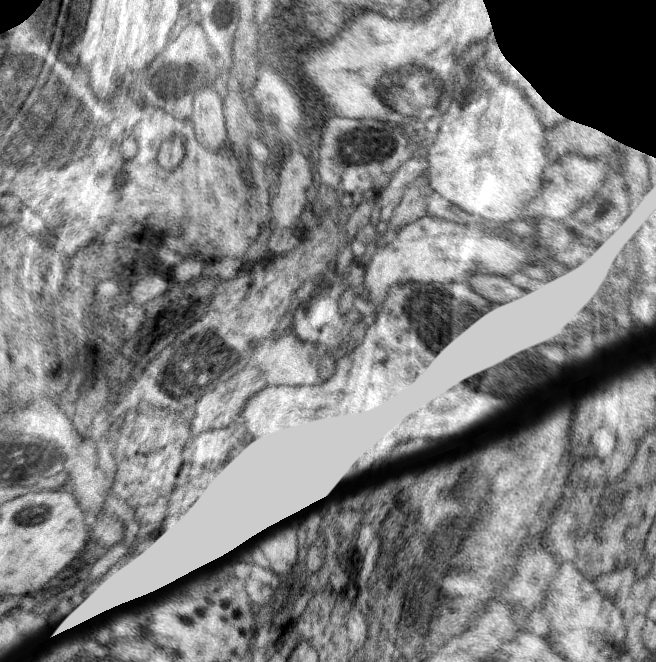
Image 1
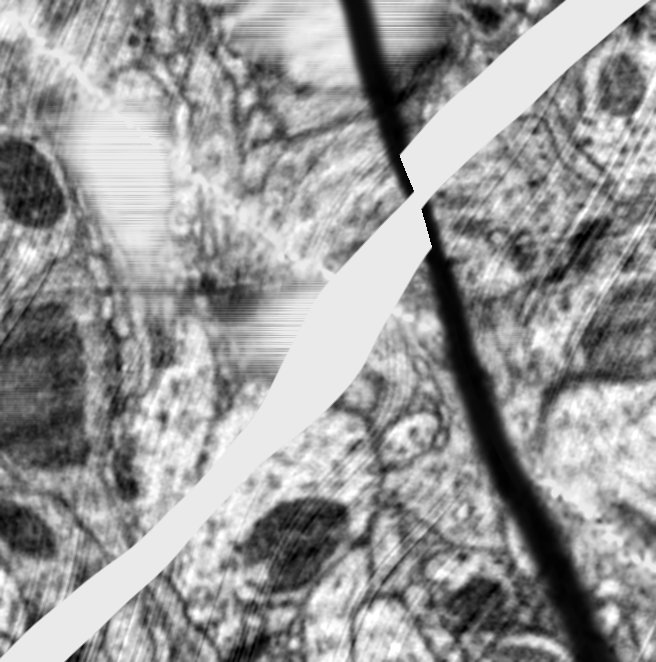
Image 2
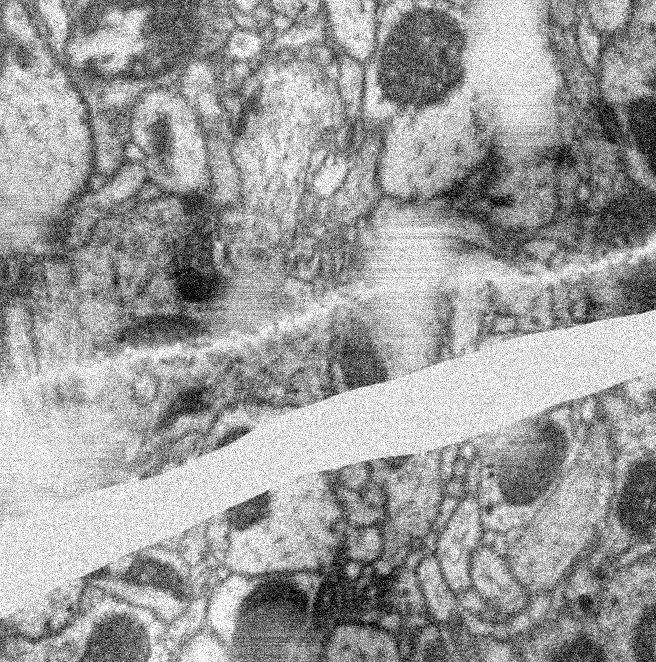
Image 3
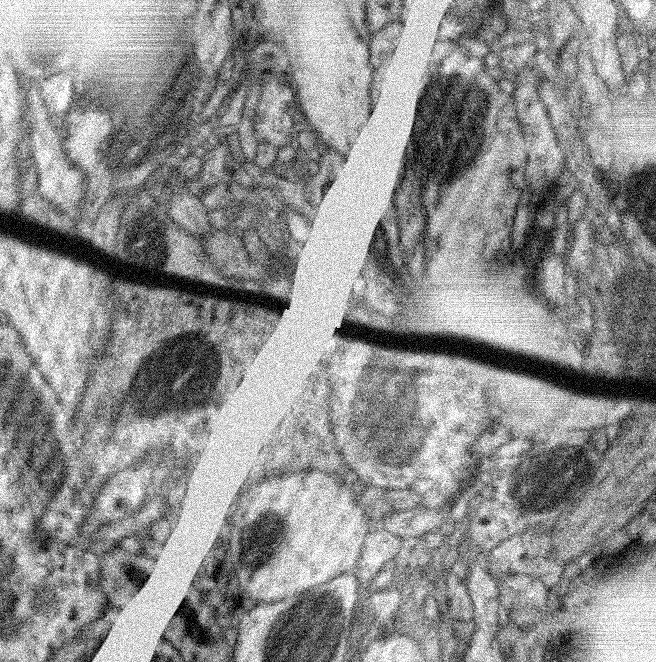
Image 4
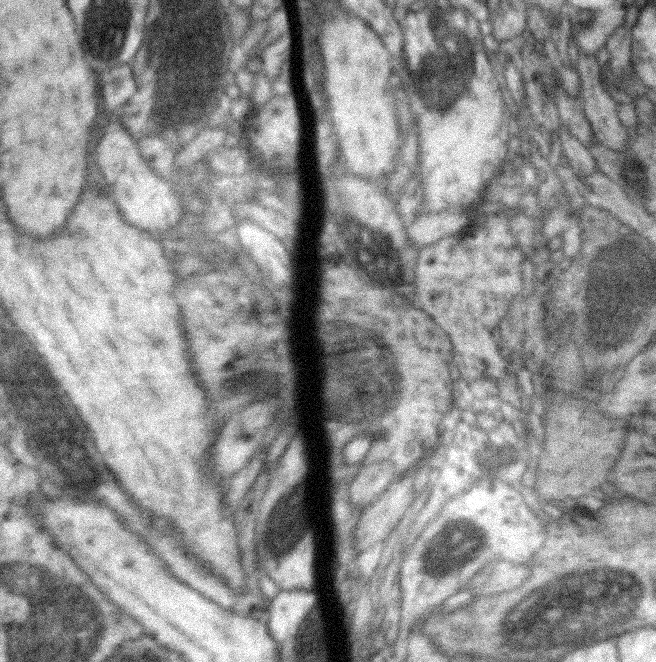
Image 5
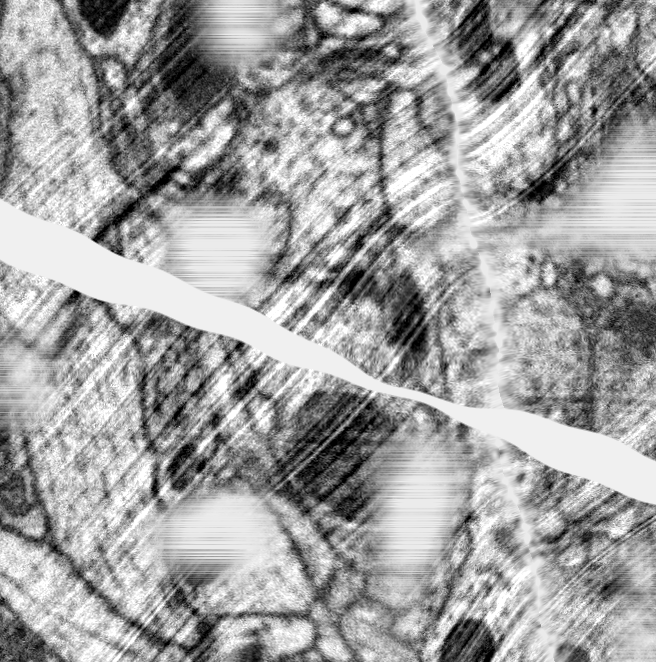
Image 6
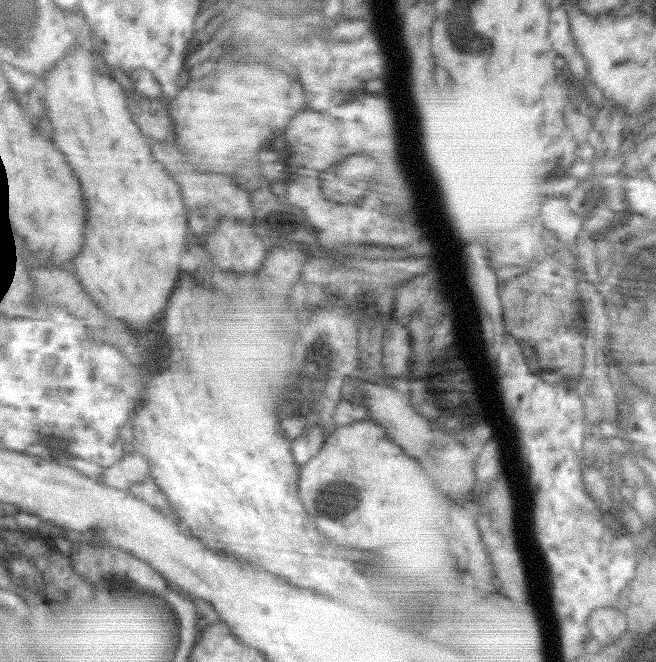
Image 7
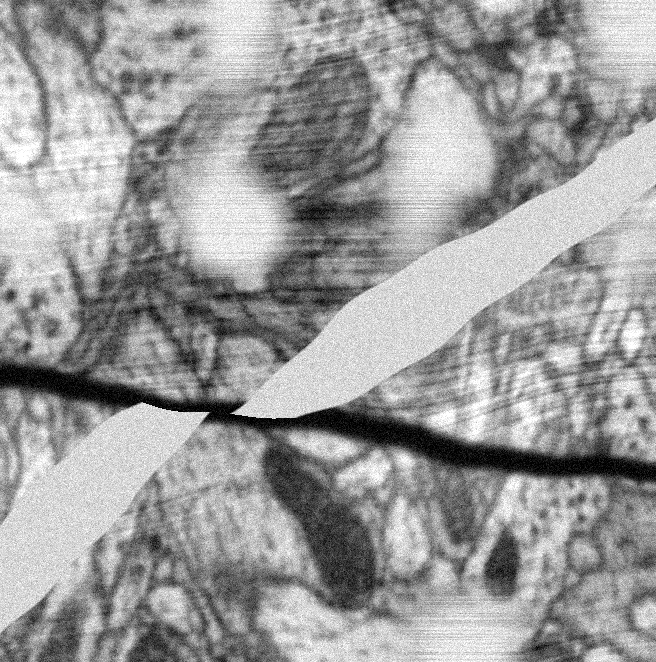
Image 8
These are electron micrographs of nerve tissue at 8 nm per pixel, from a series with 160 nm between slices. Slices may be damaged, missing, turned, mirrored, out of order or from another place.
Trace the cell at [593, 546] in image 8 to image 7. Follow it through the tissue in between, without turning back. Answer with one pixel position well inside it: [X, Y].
[606, 624]

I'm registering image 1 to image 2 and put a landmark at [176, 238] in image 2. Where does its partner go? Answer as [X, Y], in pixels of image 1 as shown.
[293, 574]

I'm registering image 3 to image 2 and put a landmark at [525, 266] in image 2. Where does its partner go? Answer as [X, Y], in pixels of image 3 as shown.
[69, 275]

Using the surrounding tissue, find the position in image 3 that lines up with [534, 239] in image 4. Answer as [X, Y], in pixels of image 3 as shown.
[527, 152]

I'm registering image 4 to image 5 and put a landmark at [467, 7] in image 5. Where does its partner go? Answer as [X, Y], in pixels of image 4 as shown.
[486, 27]

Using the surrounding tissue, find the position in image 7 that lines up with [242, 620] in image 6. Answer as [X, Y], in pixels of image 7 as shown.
[376, 560]

